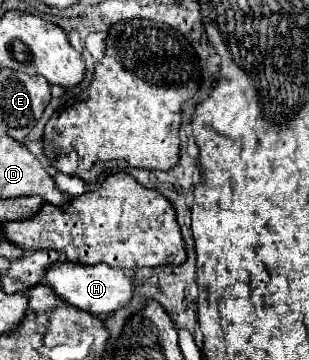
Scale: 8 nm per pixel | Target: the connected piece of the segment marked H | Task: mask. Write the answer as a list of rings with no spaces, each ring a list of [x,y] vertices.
[[[57,262],[45,270],[47,286],[67,304],[77,310],[85,310],[89,314],[109,314],[123,308],[133,292],[133,282],[123,274],[123,270],[115,270],[107,264],[75,264],[75,262]]]

